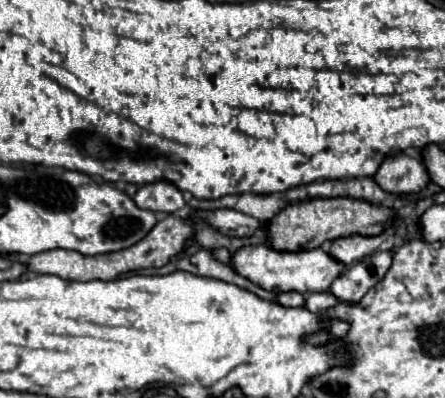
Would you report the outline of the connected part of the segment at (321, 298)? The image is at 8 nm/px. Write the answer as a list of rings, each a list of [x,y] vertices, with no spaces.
[[[323,291],[323,293],[307,293],[305,295],[305,299],[307,299],[307,309],[309,311],[315,311],[315,313],[319,313],[319,311],[325,311],[325,309],[331,309],[331,307],[337,307],[341,301],[339,299],[335,299],[335,295],[331,295],[329,291]]]

